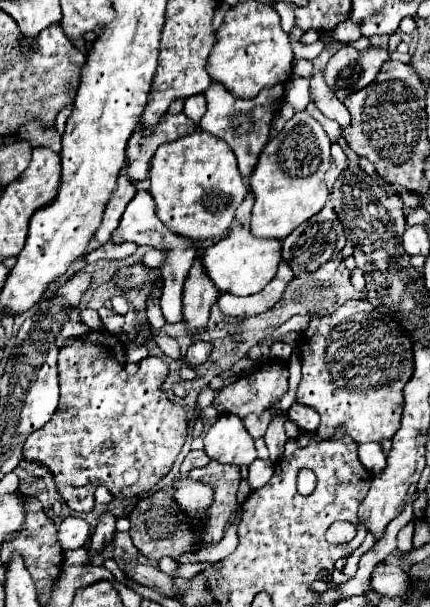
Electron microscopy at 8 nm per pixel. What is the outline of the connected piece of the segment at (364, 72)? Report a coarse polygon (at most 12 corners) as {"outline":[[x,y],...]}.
{"outline":[[346,45],[330,57],[324,79],[344,101],[376,79],[386,49]]}

